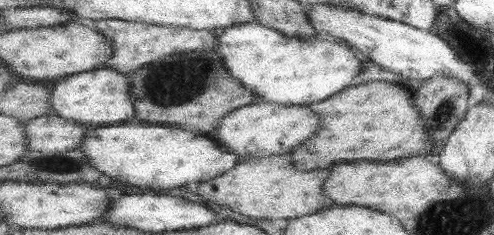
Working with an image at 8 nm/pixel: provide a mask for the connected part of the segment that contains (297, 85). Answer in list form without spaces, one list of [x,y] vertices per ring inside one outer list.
[[[256,21],[221,30],[214,49],[217,49],[225,66],[230,70],[231,76],[239,80],[248,90],[255,92],[256,102],[262,103],[298,106],[322,102],[342,92],[347,86],[357,83],[356,80],[362,68],[362,63],[354,56],[354,52],[348,49],[346,43],[329,37],[311,38],[310,40],[288,38],[279,30],[274,30]]]

